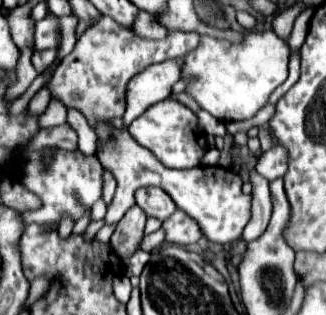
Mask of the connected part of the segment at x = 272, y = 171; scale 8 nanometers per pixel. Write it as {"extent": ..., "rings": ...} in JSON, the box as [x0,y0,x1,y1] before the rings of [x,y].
{"extent":[257,144,289,180],"rings":[[[275,144],[271,150],[263,152],[263,156],[257,160],[257,172],[267,180],[283,176],[287,172],[287,166],[289,166],[289,154],[281,144]]]}

